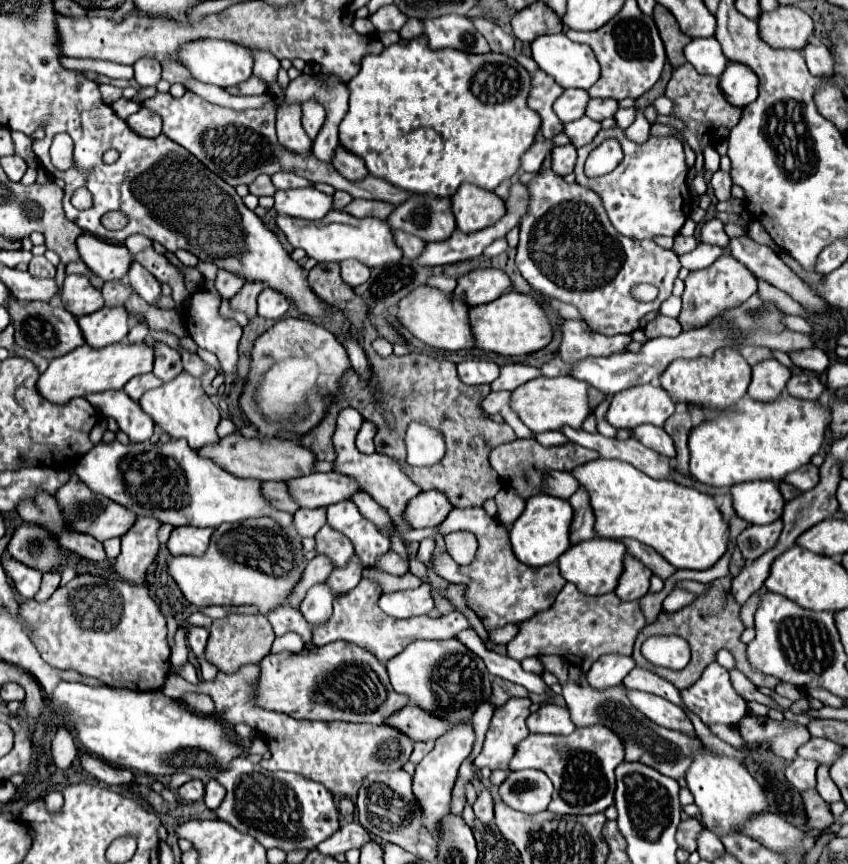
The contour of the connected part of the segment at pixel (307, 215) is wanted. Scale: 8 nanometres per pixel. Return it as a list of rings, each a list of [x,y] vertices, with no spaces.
[[[315,187],[277,191],[273,199],[275,199],[275,211],[279,215],[301,217],[307,221],[325,217],[327,211],[331,211],[331,203],[333,203],[329,195],[317,191]]]

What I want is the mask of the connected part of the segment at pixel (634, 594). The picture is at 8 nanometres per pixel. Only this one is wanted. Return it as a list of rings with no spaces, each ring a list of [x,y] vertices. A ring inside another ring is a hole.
[[[627,555],[623,563],[623,573],[615,587],[615,595],[623,601],[641,599],[649,591],[649,577],[651,577],[651,571],[643,563]]]

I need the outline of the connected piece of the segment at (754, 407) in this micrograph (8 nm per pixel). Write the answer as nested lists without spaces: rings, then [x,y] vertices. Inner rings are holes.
[[[783,395],[773,403],[757,403],[743,397],[733,407],[733,413],[725,411],[713,421],[693,427],[689,435],[689,471],[699,483],[709,487],[731,487],[755,479],[781,481],[819,453],[829,421],[831,411],[815,401]]]

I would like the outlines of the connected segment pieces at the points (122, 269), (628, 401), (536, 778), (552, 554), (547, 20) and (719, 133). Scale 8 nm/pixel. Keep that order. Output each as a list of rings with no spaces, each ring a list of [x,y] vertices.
[[[83,233],[77,239],[77,249],[85,265],[103,281],[123,279],[133,263],[133,255],[123,243],[109,243],[91,233]]]
[[[639,385],[615,393],[607,411],[607,421],[617,429],[631,429],[641,423],[663,427],[667,417],[675,411],[673,399],[659,385]]]
[[[537,769],[509,771],[509,777],[499,787],[499,795],[511,809],[539,813],[545,811],[551,801],[553,783],[543,771]]]
[[[545,493],[529,497],[523,513],[511,525],[511,531],[509,531],[515,557],[529,567],[543,567],[543,565],[555,563],[559,559],[559,555],[565,553],[571,545],[569,543],[571,519],[573,519],[573,509],[571,509],[567,499],[551,497]]]
[[[535,1],[533,5],[517,11],[511,19],[511,27],[513,35],[525,43],[531,43],[541,35],[563,31],[559,15],[553,13],[553,9],[549,9],[543,1]]]
[[[685,63],[681,67],[677,67],[667,83],[667,91],[665,95],[675,103],[675,111],[673,115],[683,119],[687,129],[681,131],[681,135],[687,139],[687,143],[691,145],[693,151],[701,151],[705,145],[717,145],[719,141],[723,141],[729,131],[739,123],[741,119],[741,109],[733,107],[725,101],[723,93],[717,87],[717,77],[709,77],[709,75],[699,75],[693,65]]]

